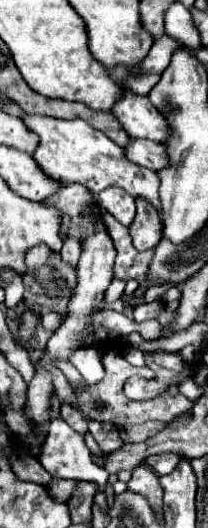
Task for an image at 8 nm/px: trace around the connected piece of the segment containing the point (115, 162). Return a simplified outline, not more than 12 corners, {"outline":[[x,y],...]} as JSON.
{"outline":[[25,116],[37,164],[161,210],[159,176],[87,122]]}

